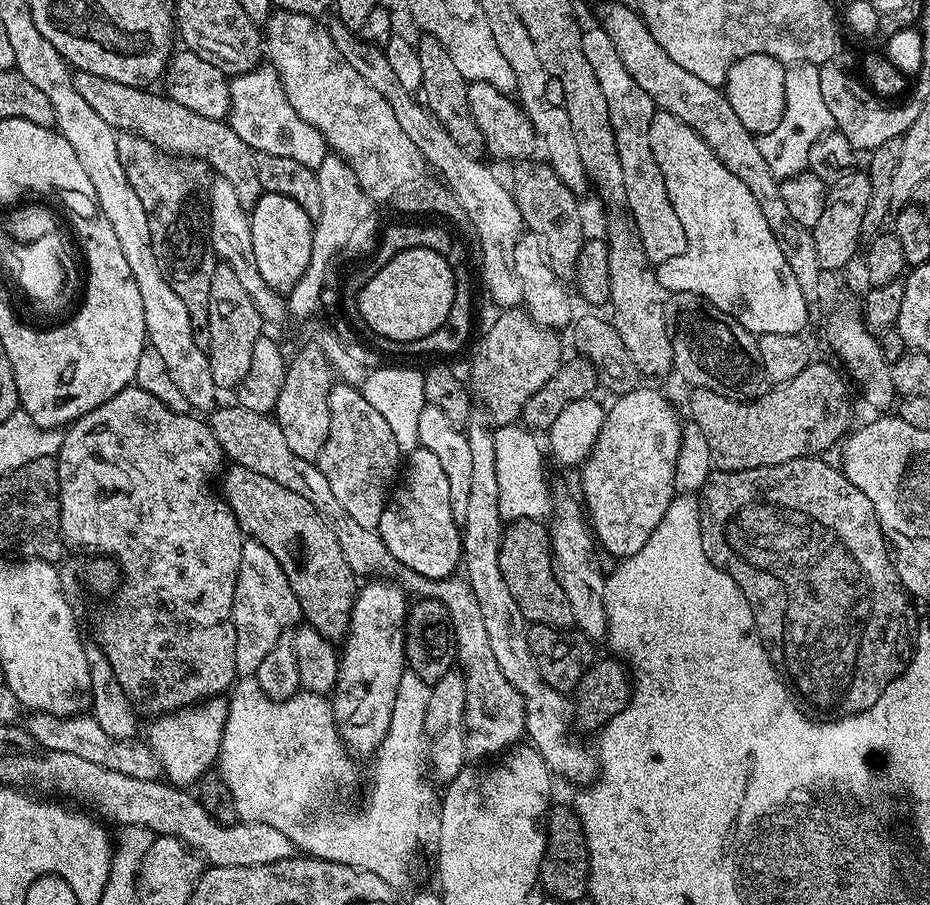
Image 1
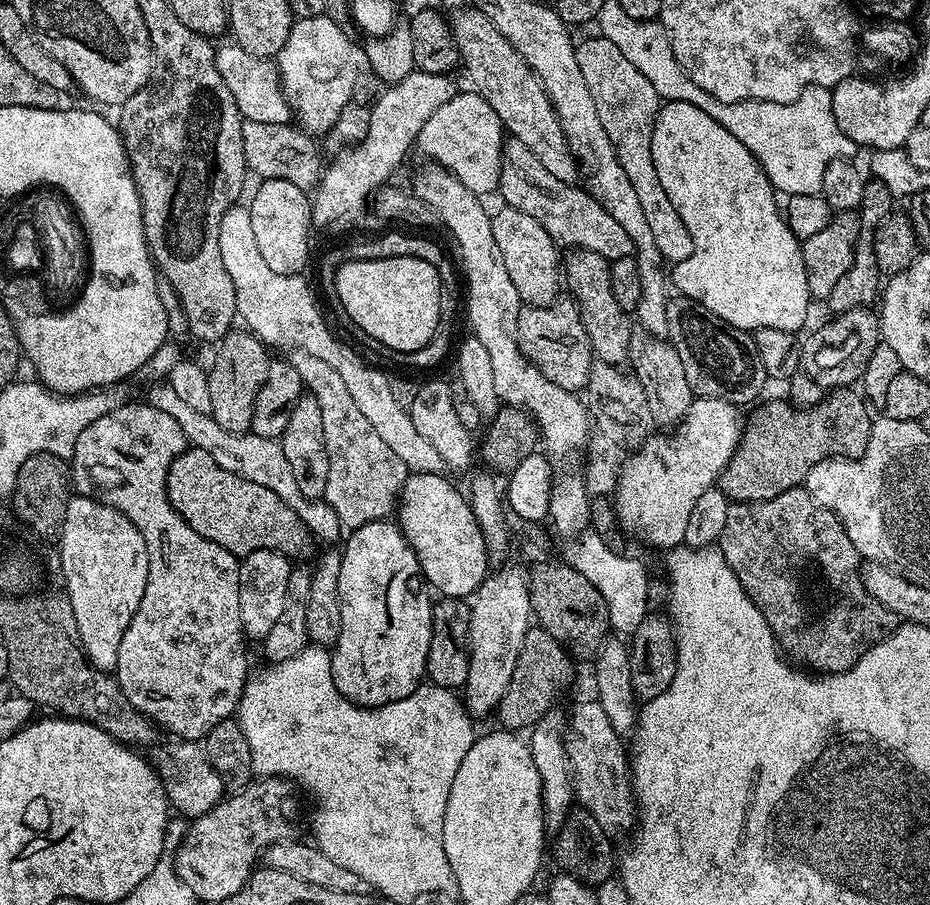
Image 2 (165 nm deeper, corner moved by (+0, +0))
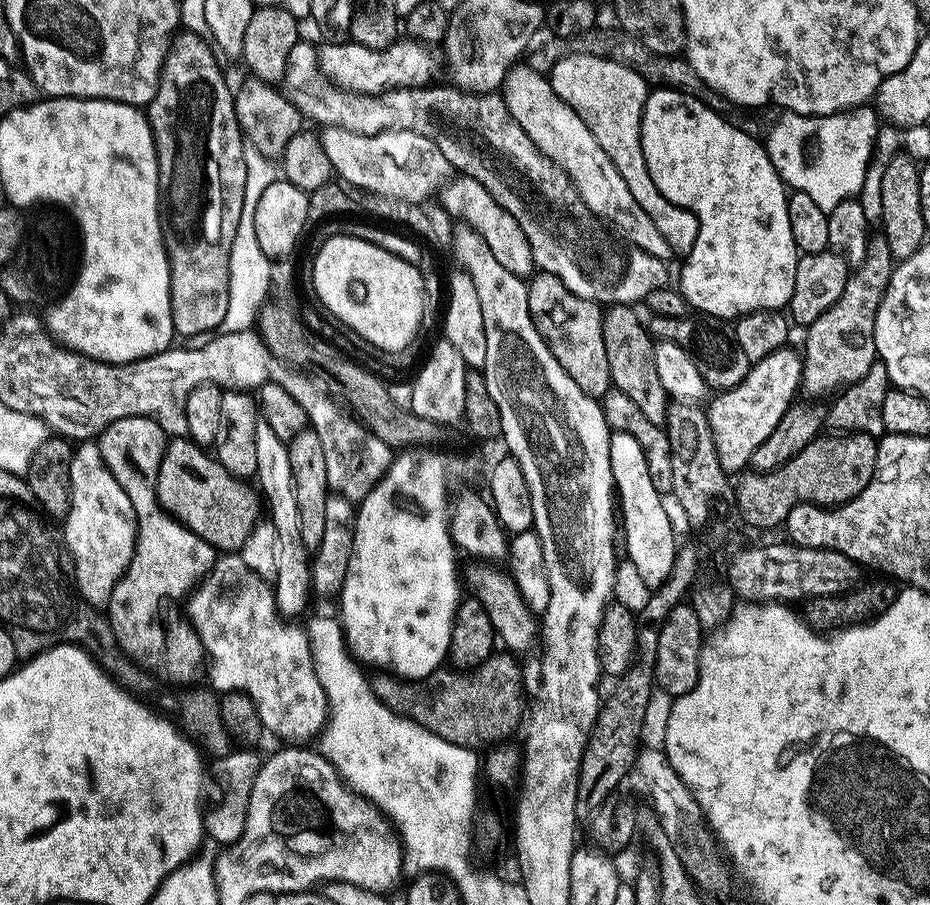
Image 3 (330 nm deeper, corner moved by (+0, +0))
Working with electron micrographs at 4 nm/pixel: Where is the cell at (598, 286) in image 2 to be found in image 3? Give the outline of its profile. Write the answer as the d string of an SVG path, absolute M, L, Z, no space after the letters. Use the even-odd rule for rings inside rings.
M613 304L603 309L602 342L606 342L606 362L610 362L612 387L626 394L652 423L663 425L670 397L654 366L654 337L636 311L630 304Z

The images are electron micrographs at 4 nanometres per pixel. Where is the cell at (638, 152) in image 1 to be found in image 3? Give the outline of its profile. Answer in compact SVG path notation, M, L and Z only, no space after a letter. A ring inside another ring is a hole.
M571 53L569 57L562 58L550 71L550 79L554 86L554 94L558 94L558 98L562 98L562 102L566 102L566 106L575 110L578 118L582 118L582 122L590 126L590 134L594 134L598 146L606 150L606 158L614 162L618 174L622 174L622 179L626 181L630 195L637 200L638 206L642 206L642 210L646 210L650 222L654 222L662 238L666 238L672 253L680 258L687 256L690 250L694 250L694 242L698 242L698 218L693 212L674 206L674 202L667 200L662 190L654 186L654 178L650 178L650 170L646 170L646 154L642 154L642 110L646 106L650 85L625 65L584 53Z

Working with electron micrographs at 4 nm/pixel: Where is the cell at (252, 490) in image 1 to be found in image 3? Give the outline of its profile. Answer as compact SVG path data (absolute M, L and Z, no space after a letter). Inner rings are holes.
M191 438L169 439L158 470L156 497L168 515L198 534L217 553L236 554L261 523L262 500L251 483L230 474L215 455L204 452Z

